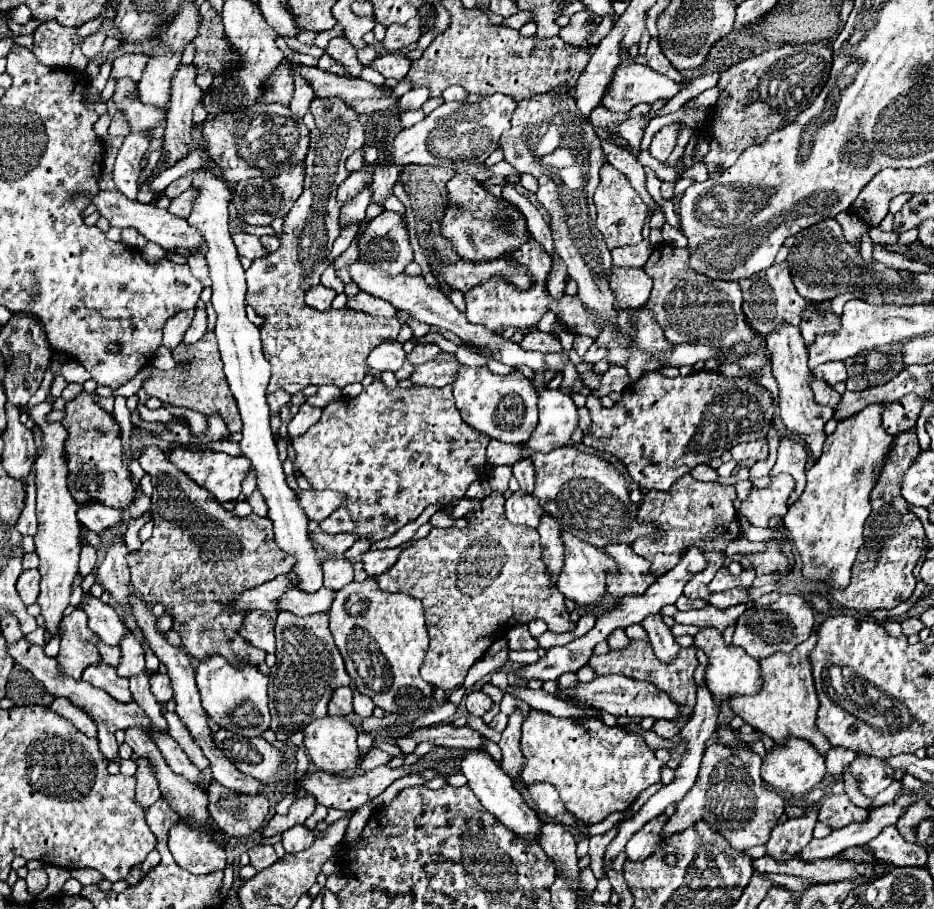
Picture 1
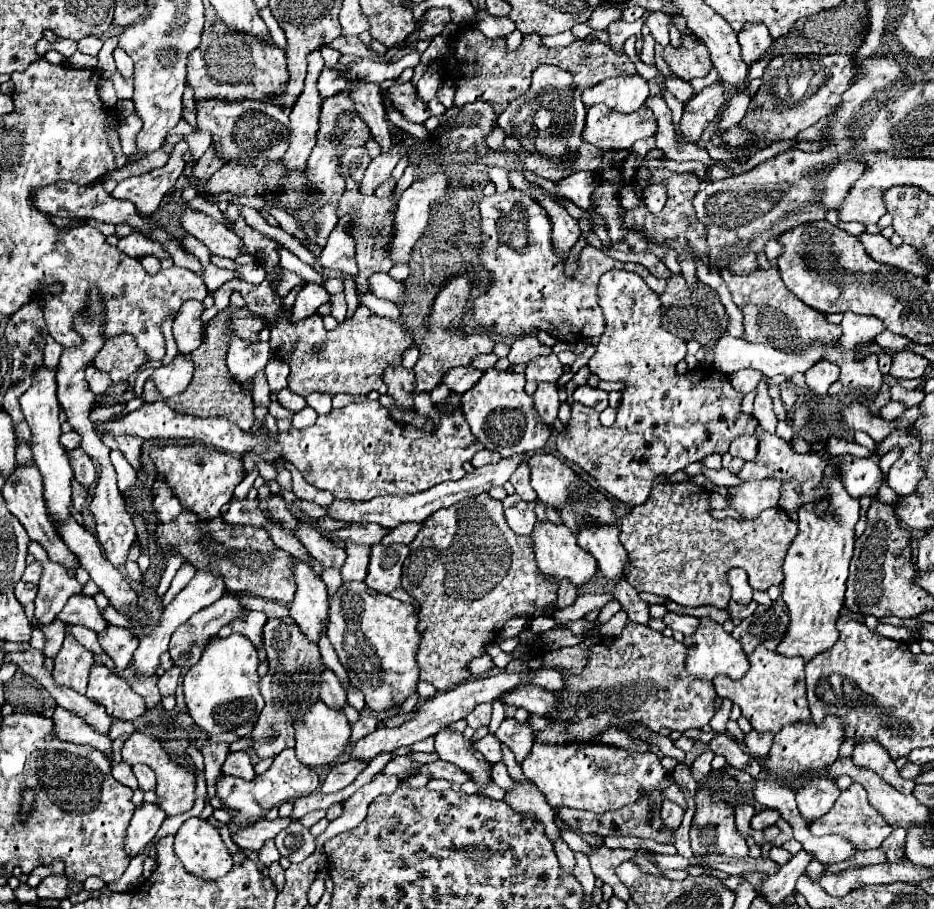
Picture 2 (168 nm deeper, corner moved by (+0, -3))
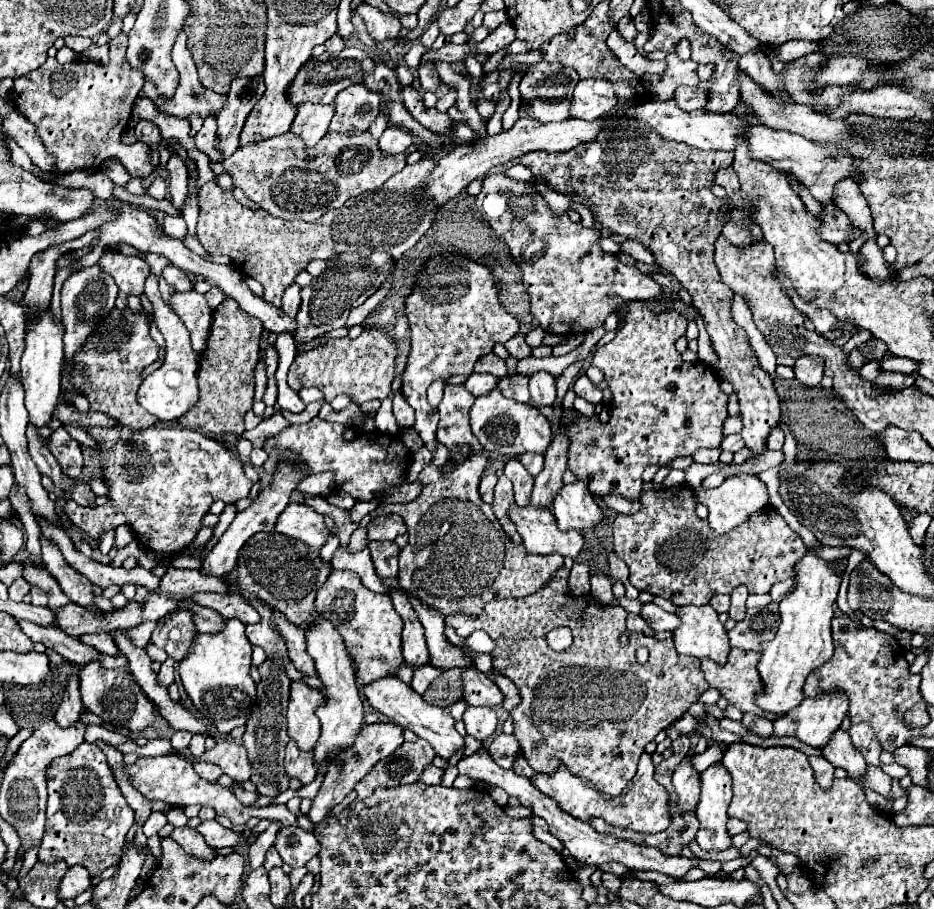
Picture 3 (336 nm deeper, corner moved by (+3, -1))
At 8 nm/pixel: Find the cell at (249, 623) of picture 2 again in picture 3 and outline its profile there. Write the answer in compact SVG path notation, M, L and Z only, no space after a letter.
M184 604L186 608L190 608L194 612L194 620L196 620L196 630L200 632L208 632L208 634L216 634L222 632L228 618L220 616L220 612L206 608L206 606L198 606L198 604Z

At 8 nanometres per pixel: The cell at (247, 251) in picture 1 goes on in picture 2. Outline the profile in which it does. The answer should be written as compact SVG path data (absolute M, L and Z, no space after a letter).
M185 210L181 216L181 226L185 232L199 238L211 250L211 254L231 260L241 256L239 236L235 236L229 228L225 228L221 222L213 220L211 216L199 210Z

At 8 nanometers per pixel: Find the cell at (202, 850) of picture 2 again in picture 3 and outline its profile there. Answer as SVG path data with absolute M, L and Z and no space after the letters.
M184 826L184 828L174 828L172 834L170 834L172 840L176 840L182 850L188 854L188 856L194 856L198 860L214 860L218 854L216 854L216 848L208 846L204 836L200 836L194 828L190 826Z

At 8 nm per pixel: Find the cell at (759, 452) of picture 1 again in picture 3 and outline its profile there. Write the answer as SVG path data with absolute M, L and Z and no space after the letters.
M730 434L724 438L722 442L722 450L728 450L728 452L738 452L740 448L744 448L744 440L740 434Z

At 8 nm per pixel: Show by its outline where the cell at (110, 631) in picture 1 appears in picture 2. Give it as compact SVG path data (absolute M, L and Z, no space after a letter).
M71 596L65 604L65 608L57 614L59 620L65 624L81 624L85 628L91 628L95 632L101 632L107 628L105 618L101 616L101 610L97 608L95 600L91 596Z

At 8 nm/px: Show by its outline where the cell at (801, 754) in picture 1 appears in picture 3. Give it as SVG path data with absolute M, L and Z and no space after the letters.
M832 692L826 698L806 698L774 722L774 736L796 736L804 744L822 750L842 726L846 712L848 700L842 692Z

